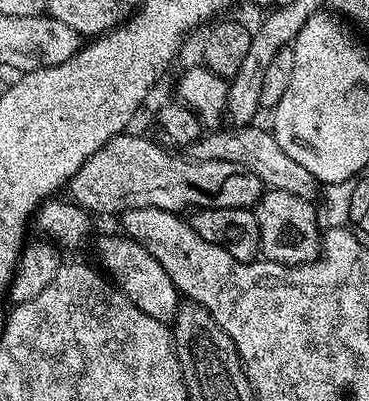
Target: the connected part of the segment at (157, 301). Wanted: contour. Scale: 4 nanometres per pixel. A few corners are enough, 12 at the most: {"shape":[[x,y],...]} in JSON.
{"shape":[[106,235],[101,270],[136,309],[173,324],[180,293],[135,239]]}

